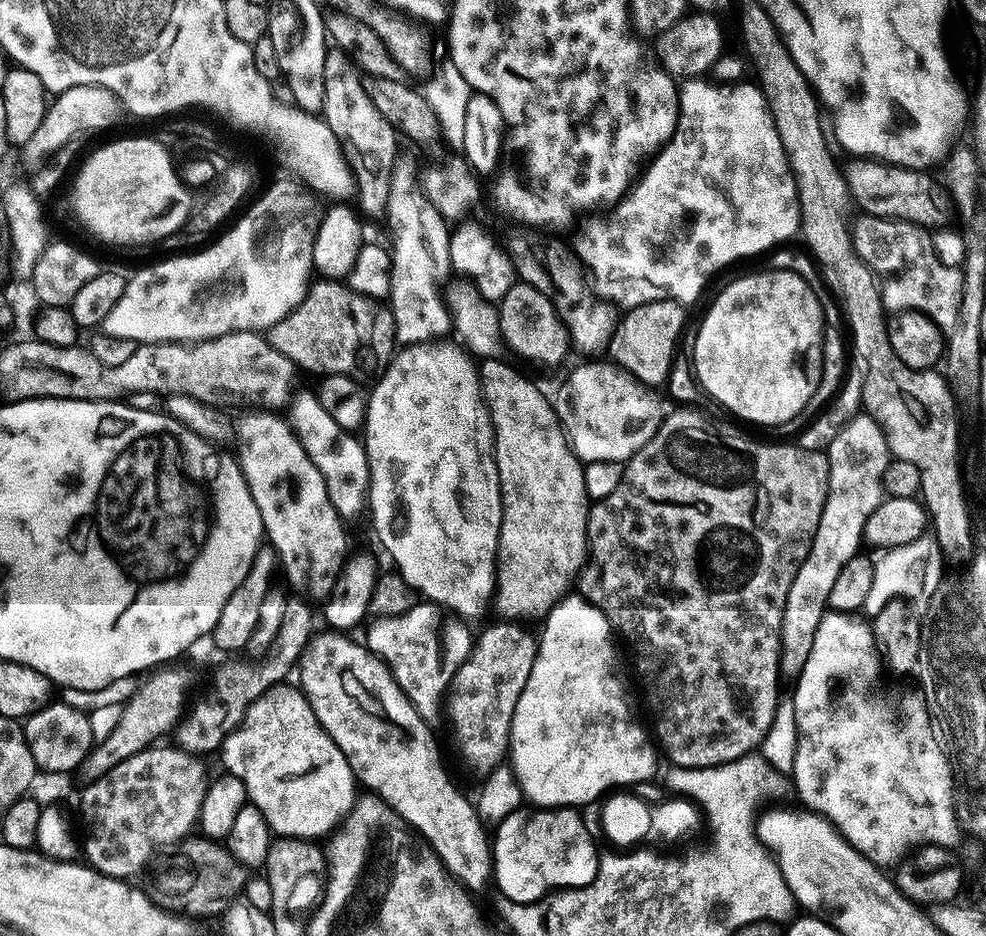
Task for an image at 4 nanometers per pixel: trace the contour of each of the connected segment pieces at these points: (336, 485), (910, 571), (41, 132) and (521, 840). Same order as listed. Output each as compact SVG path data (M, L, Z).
M310 392L307 398L295 397L291 401L291 408L289 417L292 429L302 442L302 448L306 450L307 457L322 474L326 482L327 494L330 495L331 505L334 506L342 520L351 522L367 507L369 460L365 457L363 445L356 442L356 445L336 446L335 440L342 431L331 411L319 401L315 393Z
M925 534L908 545L889 548L881 556L883 557L877 557L873 561L873 585L870 586L863 613L870 618L877 616L888 602L896 598L913 602L920 608L928 605L942 580L942 570L946 567L938 544Z
M74 86L70 90L59 93L49 103L38 130L34 130L34 135L22 146L25 162L32 167L32 170L39 169L41 165L51 160L54 153L62 150L62 146L73 143L77 139L75 136L110 127L118 114L120 115L119 101L104 87Z
M521 806L497 823L494 830L496 836L494 832L490 840L494 884L500 887L499 895L505 900L511 900L513 904L533 904L557 890L586 886L596 877L601 853L596 852L597 841L586 830L581 813L575 807Z

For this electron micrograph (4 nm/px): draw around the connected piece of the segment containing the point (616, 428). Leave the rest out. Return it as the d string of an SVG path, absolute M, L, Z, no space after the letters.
M608 360L586 362L571 372L552 401L572 452L581 463L627 463L653 437L660 420L646 392L632 376Z

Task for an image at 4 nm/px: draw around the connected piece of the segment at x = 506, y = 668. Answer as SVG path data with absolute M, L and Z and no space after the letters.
M504 618L501 624L492 624L481 636L475 637L472 652L466 662L454 674L450 689L450 701L447 711L450 710L452 724L456 730L456 738L460 742L460 750L465 758L476 768L481 768L481 773L487 774L496 765L501 763L500 755L505 755L509 749L508 739L512 733L512 719L514 706L518 706L518 698L522 698L522 690L526 690L526 682L530 679L530 670L534 666L538 636L535 631L523 628L523 623L512 618Z

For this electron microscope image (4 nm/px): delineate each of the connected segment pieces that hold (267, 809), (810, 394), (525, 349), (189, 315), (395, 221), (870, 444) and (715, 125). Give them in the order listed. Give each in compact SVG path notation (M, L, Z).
M281 682L266 689L246 710L242 722L224 740L218 756L224 759L227 775L241 780L247 799L266 818L268 829L277 837L315 841L336 832L344 818L356 805L358 781L346 762L346 754L338 750L334 738L318 722L303 691L291 683Z
M768 268L764 272L752 272L749 276L740 276L737 280L732 280L716 297L712 300L712 305L708 308L708 313L704 316L704 321L700 324L700 329L696 332L696 341L692 344L692 354L690 354L691 367L694 369L694 376L701 389L708 396L712 395L724 408L729 408L736 416L741 416L744 420L749 420L752 424L773 424L779 426L790 422L790 418L800 415L800 411L814 398L818 390L818 382L822 374L822 346L824 345L824 330L826 321L822 314L822 306L818 298L814 298L814 290L798 278L798 274L787 272L786 270L774 270Z
M514 282L498 302L497 311L500 336L508 350L510 348L520 357L542 366L556 366L565 360L572 348L571 340L553 304L540 290Z
M285 179L270 185L252 205L249 203L239 213L240 221L233 228L225 227L220 233L225 232L208 244L212 252L201 247L192 252L193 256L172 254L166 258L169 260L148 264L129 275L122 298L106 314L99 331L112 339L136 344L166 344L164 336L200 336L203 340L213 340L231 332L267 330L286 318L302 302L314 276L312 247L319 217L317 197L304 184Z
M403 162L397 163L392 172L392 182L386 219L388 228L392 231L392 281L386 300L392 310L394 326L396 327L396 343L400 346L412 344L427 344L439 341L447 332L453 331L452 313L446 303L445 293L440 293L440 283L450 276L452 263L450 262L450 250L448 249L448 238L450 235L449 225L442 219L434 206L420 189L417 175L411 172Z
M858 414L850 423L830 442L826 450L830 478L828 479L828 493L826 502L822 506L822 518L818 518L818 530L814 534L814 542L798 570L794 574L794 582L790 584L790 594L786 596L786 610L784 621L780 627L780 668L785 677L795 678L800 675L810 654L810 646L814 646L814 634L822 622L824 613L829 611L828 599L830 590L841 572L842 566L850 562L861 551L860 546L865 543L864 531L867 519L874 514L878 506L886 499L884 490L884 475L888 469L890 453L884 431L878 422L867 414Z
M708 78L685 79L678 88L680 113L671 138L647 161L648 169L644 173L643 171L639 173L638 179L628 188L626 194L605 211L609 212L605 214L604 220L600 216L592 216L577 230L574 256L590 273L590 288L600 300L620 310L642 306L655 300L677 300L682 305L691 306L703 294L708 279L719 268L724 268L735 260L744 260L747 256L756 256L759 252L767 253L788 242L792 235L795 237L799 233L800 203L788 159L782 150L782 138L778 138L778 126L774 126L774 118L764 97L764 91L755 83L746 83L713 82Z

